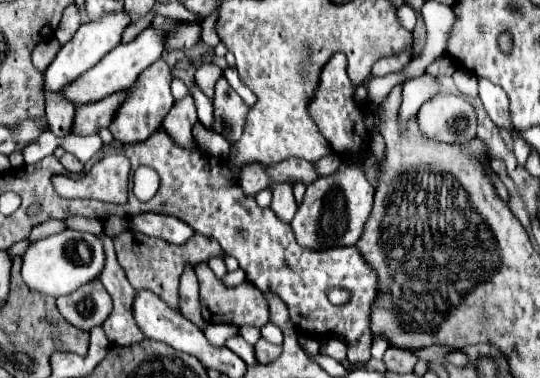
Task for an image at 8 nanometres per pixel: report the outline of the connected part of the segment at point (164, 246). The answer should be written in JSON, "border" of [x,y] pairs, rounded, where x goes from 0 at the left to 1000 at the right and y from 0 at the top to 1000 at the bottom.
{"border":[[[231,608],[231,614],[217,619],[209,630],[209,640],[213,640],[217,688],[235,725],[235,741],[250,762],[276,762],[313,815],[324,815],[324,820],[331,820],[331,735],[335,735],[343,698],[346,693],[369,698],[369,693],[383,693],[391,677],[409,677],[409,683],[417,677],[413,656],[406,656],[406,646],[398,646],[398,635],[387,635],[383,624],[369,624],[369,619],[361,619],[346,646],[328,651],[328,646],[309,646],[306,635],[294,635],[294,630],[276,630],[257,614]]]}

